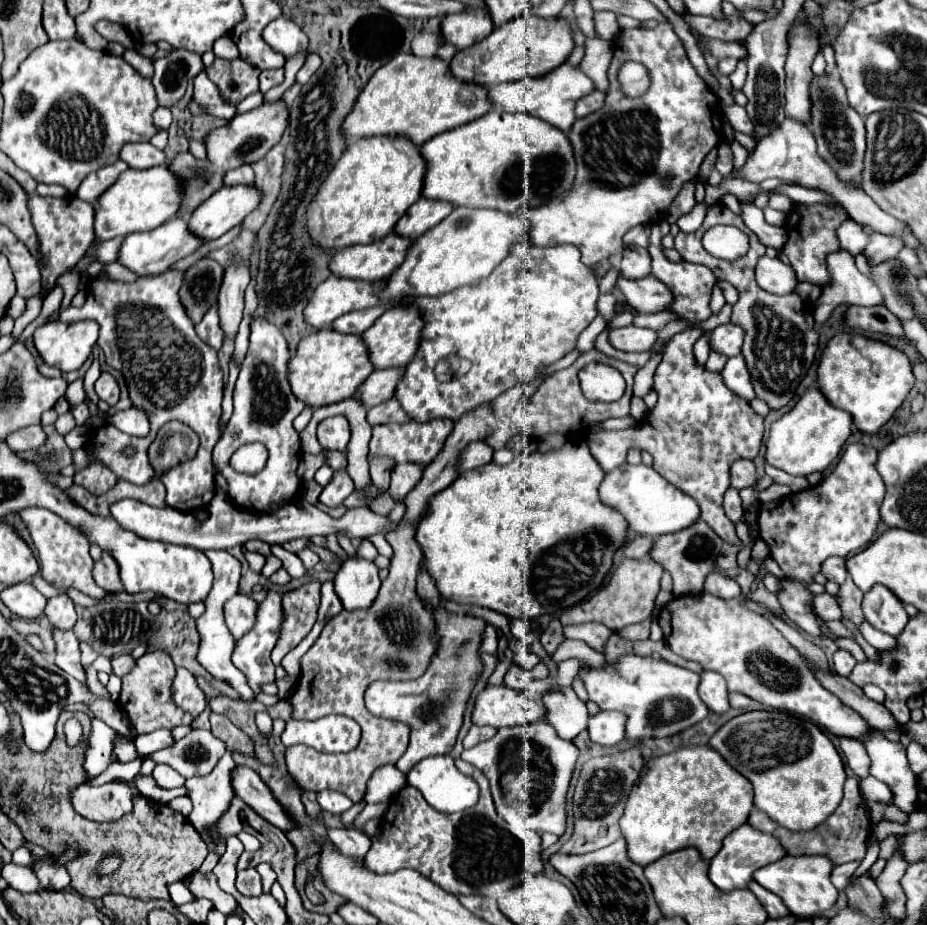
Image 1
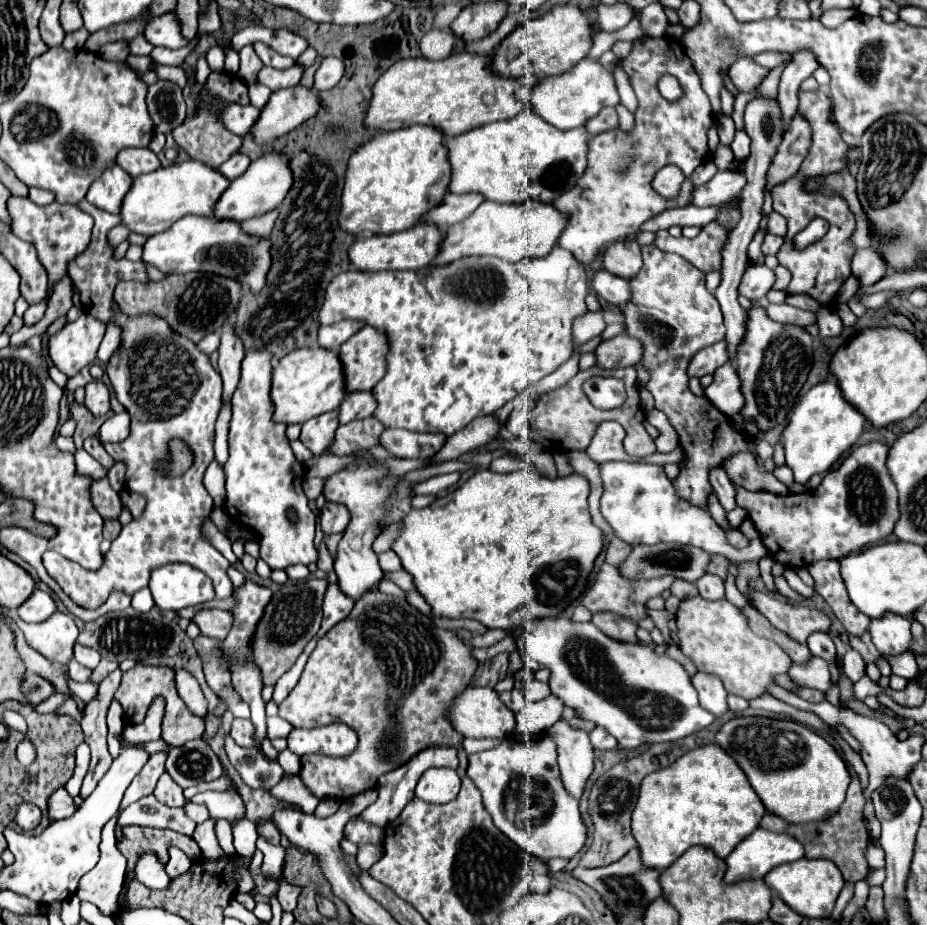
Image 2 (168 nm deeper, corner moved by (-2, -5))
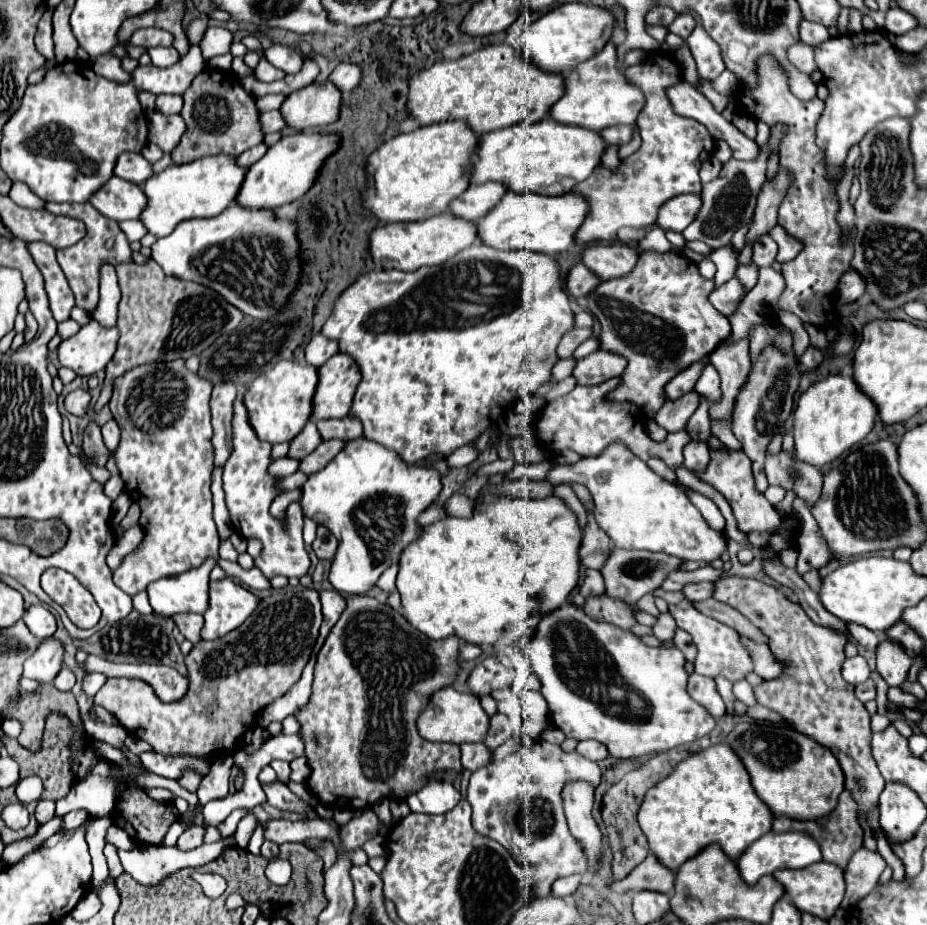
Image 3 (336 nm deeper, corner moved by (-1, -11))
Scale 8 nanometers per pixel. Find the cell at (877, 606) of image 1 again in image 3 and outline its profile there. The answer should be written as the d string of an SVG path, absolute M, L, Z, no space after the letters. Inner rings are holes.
M881 642L877 646L877 672L883 676L887 686L901 686L907 678L911 656L897 650L893 642Z

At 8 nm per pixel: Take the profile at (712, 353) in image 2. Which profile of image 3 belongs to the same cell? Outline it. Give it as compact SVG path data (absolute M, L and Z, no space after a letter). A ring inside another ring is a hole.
M695 362L693 366L681 370L681 374L673 376L665 386L665 398L675 400L681 398L681 394L687 394L693 390L693 382L697 382L697 374L701 374L701 362Z

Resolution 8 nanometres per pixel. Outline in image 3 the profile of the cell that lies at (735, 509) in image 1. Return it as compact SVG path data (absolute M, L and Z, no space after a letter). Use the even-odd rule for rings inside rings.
M689 442L683 448L683 456L683 466L689 470L705 470L705 466L709 464L709 450L705 442Z

